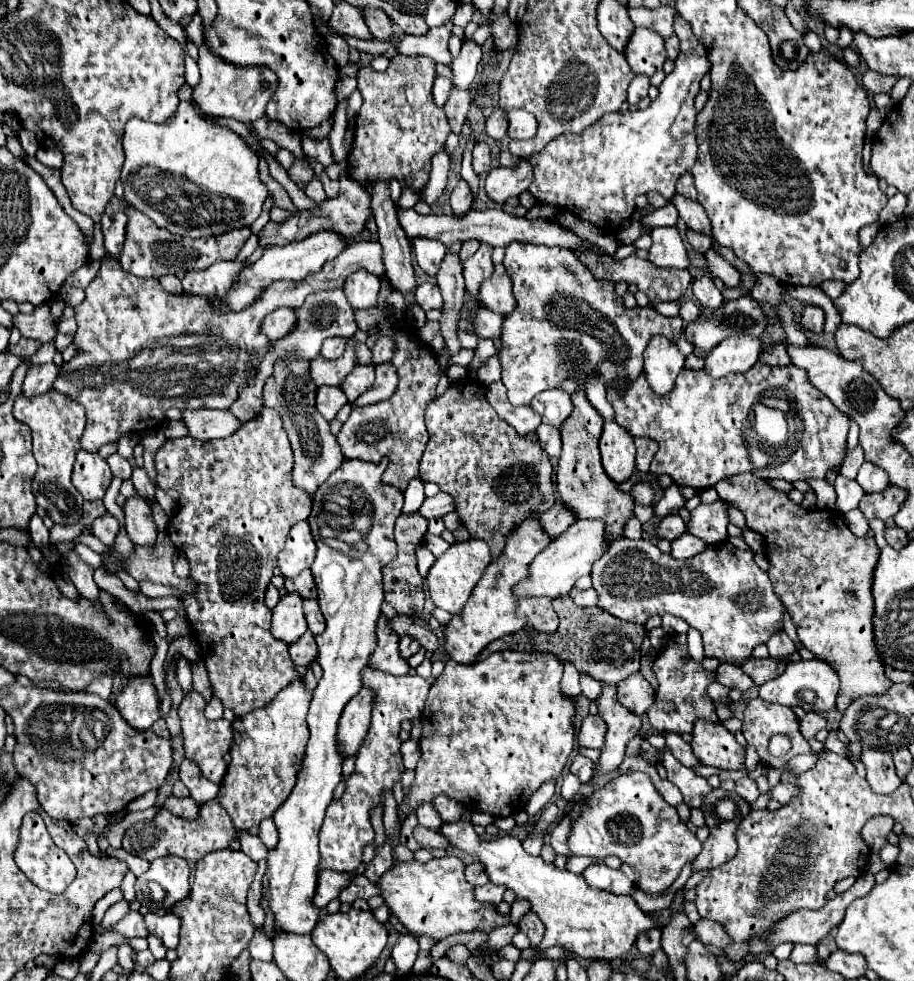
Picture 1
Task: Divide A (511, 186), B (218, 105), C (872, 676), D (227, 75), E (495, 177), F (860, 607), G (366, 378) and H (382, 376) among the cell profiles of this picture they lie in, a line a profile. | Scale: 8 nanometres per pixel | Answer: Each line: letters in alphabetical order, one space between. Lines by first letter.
A E
B D
C F
G
H

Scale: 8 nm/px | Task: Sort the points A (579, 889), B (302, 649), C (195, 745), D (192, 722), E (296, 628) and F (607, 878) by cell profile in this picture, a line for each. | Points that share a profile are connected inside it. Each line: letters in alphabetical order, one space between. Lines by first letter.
A
B
C D
E
F

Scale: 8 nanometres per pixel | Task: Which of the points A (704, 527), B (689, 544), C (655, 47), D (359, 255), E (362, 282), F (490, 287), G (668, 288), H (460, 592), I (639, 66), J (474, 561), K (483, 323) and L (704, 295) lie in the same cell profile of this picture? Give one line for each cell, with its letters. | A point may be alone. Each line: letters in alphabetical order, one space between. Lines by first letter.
A
B
C I
D
E
F
G
H J
K
L

